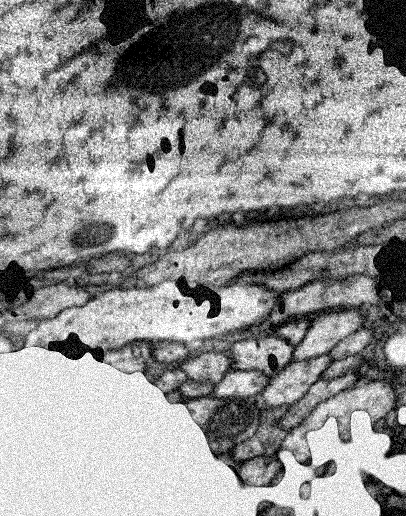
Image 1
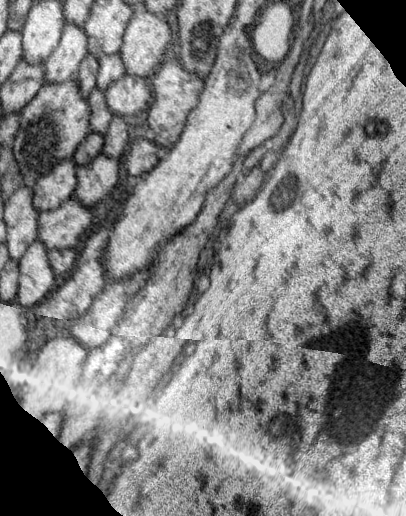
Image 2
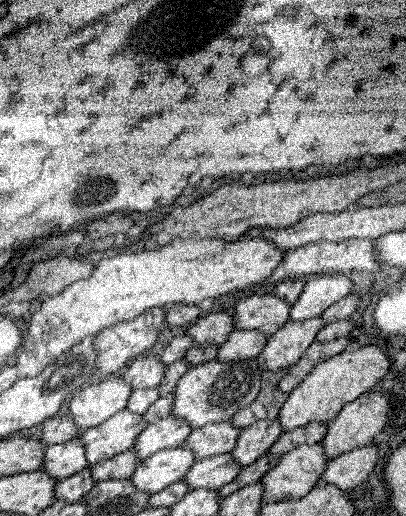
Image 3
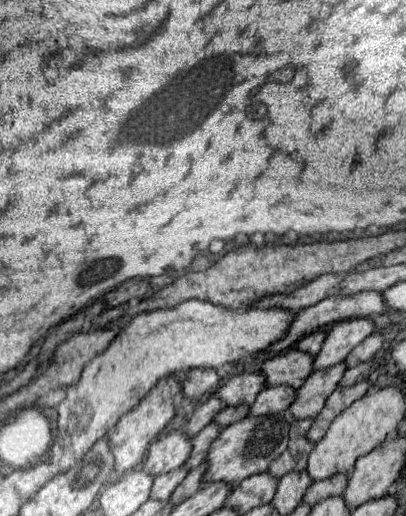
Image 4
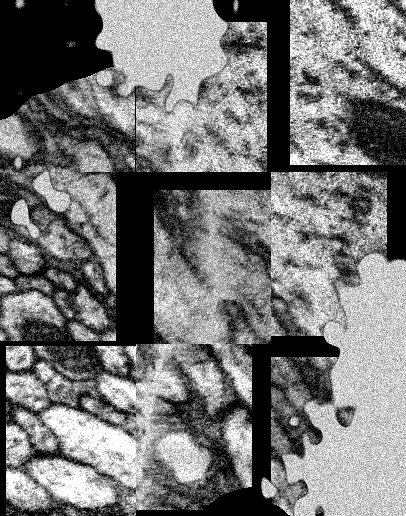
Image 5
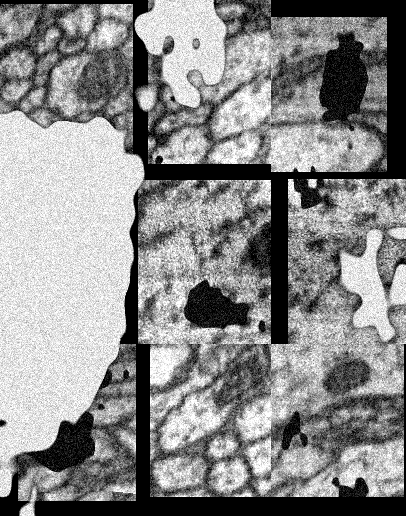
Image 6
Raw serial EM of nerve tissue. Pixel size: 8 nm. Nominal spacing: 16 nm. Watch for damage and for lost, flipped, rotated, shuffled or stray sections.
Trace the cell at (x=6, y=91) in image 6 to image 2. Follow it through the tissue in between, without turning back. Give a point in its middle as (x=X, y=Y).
(x=111, y=69)

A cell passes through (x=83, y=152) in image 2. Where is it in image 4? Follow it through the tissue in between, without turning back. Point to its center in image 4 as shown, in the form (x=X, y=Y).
(x=232, y=414)

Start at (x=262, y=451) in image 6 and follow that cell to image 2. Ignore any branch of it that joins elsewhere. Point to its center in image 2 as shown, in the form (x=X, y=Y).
(x=104, y=26)

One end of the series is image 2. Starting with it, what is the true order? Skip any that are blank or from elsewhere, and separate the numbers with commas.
2, 4, 1, 3, 5, 6

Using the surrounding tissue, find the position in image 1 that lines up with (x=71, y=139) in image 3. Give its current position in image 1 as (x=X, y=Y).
(x=74, y=186)

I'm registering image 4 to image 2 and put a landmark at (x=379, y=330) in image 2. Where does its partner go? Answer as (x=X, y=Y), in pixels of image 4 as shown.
(x=106, y=116)

